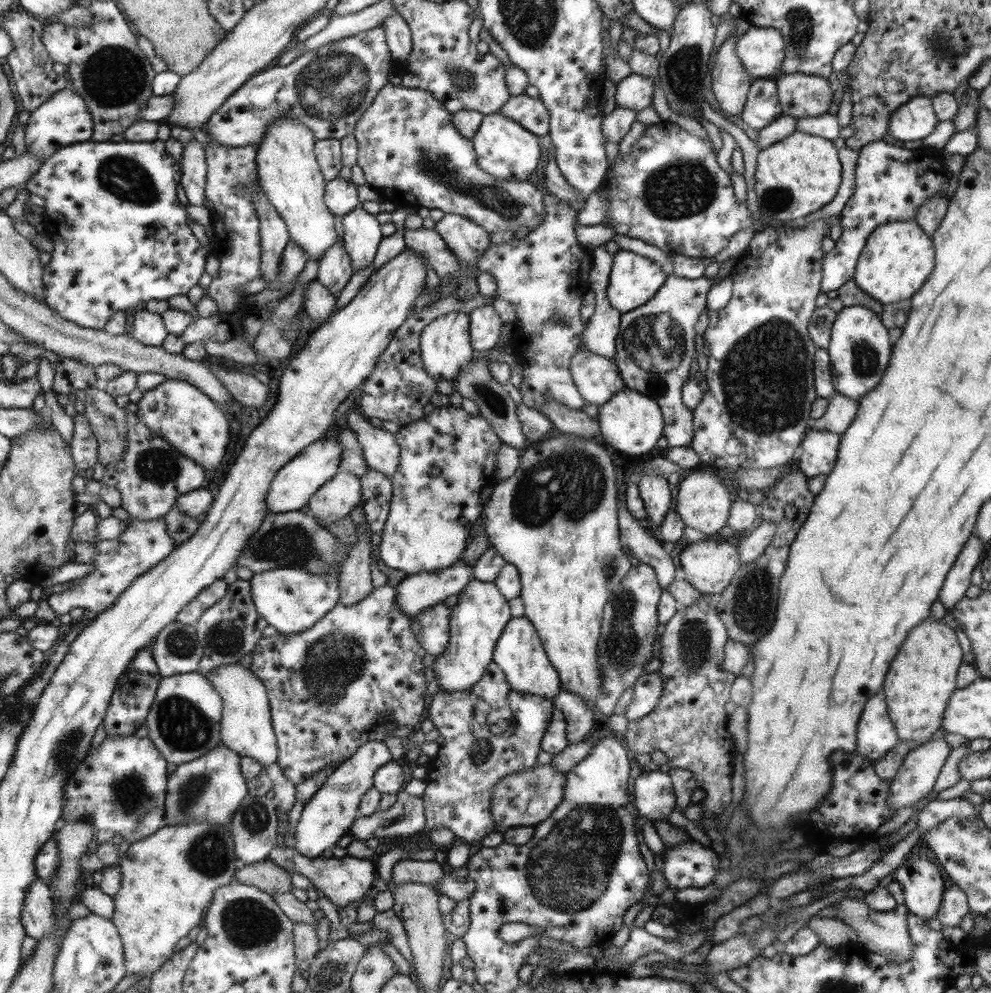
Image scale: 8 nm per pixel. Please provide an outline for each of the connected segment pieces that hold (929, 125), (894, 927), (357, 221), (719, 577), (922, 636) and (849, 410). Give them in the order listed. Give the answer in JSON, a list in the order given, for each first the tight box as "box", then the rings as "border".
[{"box":[888,96,939,140],"border":[[[919,96],[899,106],[888,123],[889,134],[896,140],[925,140],[939,124],[931,98]]]},{"box":[836,897,912,961],"border":[[[845,897],[836,904],[838,908],[837,918],[843,923],[854,929],[858,934],[858,944],[866,948],[868,952],[883,955],[897,955],[900,959],[908,961],[912,958],[912,943],[910,943],[910,934],[908,934],[908,921],[906,914],[908,909],[904,905],[898,905],[895,910],[890,912],[876,912],[868,908],[862,897]]]},{"box":[339,207,384,271],"border":[[[356,207],[339,220],[343,246],[351,258],[353,271],[359,271],[372,264],[380,240],[384,238],[376,216],[363,207]]]},{"box":[680,538,741,594],"border":[[[708,538],[689,543],[680,555],[684,578],[700,591],[700,594],[722,594],[732,585],[733,578],[741,570],[741,557],[738,548],[732,544],[720,544]]]},{"box":[884,618,962,741],"border":[[[927,618],[908,633],[908,642],[900,648],[900,658],[888,670],[884,694],[888,698],[887,710],[902,741],[928,740],[943,726],[943,716],[951,696],[958,689],[958,676],[962,664],[962,648],[950,626],[941,620]]]},{"box":[812,393,859,436],"border":[[[839,393],[829,397],[827,402],[826,413],[821,418],[813,420],[812,431],[827,431],[842,436],[856,418],[859,402]]]}]

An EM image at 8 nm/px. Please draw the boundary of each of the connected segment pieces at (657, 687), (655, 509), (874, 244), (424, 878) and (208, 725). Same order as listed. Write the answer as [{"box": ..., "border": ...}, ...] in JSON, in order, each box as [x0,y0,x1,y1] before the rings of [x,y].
[{"box":[623,671,664,722],"border":[[[654,671],[644,673],[633,689],[634,694],[623,714],[623,717],[629,722],[640,720],[654,710],[654,706],[657,705],[657,700],[664,690],[664,685],[662,685],[658,671]]]},{"box":[640,475,672,527],"border":[[[644,475],[640,479],[640,498],[644,501],[647,520],[660,527],[672,506],[672,493],[666,478],[656,475]]]},{"box":[853,220,935,305],"border":[[[915,220],[887,222],[868,237],[853,279],[862,292],[886,305],[914,297],[929,280],[934,268],[935,245],[919,223]]]},{"box":[392,859,445,886],"border":[[[402,859],[393,866],[392,880],[397,886],[408,882],[433,885],[445,876],[443,868],[435,860]]]},{"box":[145,671,224,764],"border":[[[198,671],[161,678],[155,702],[145,722],[147,737],[172,764],[184,764],[206,756],[222,744],[224,704],[219,691]]]}]

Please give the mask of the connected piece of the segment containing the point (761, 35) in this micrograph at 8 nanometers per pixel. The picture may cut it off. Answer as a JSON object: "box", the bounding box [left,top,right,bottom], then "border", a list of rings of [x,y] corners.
{"box":[736,26,787,79],"border":[[[751,26],[739,40],[736,54],[753,79],[770,79],[779,74],[787,47],[786,38],[779,30]]]}

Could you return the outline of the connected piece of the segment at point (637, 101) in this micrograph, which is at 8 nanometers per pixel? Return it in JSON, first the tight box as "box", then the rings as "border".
{"box":[614,73,654,112],"border":[[[631,73],[617,83],[614,100],[617,108],[640,112],[651,105],[654,94],[654,78]]]}

